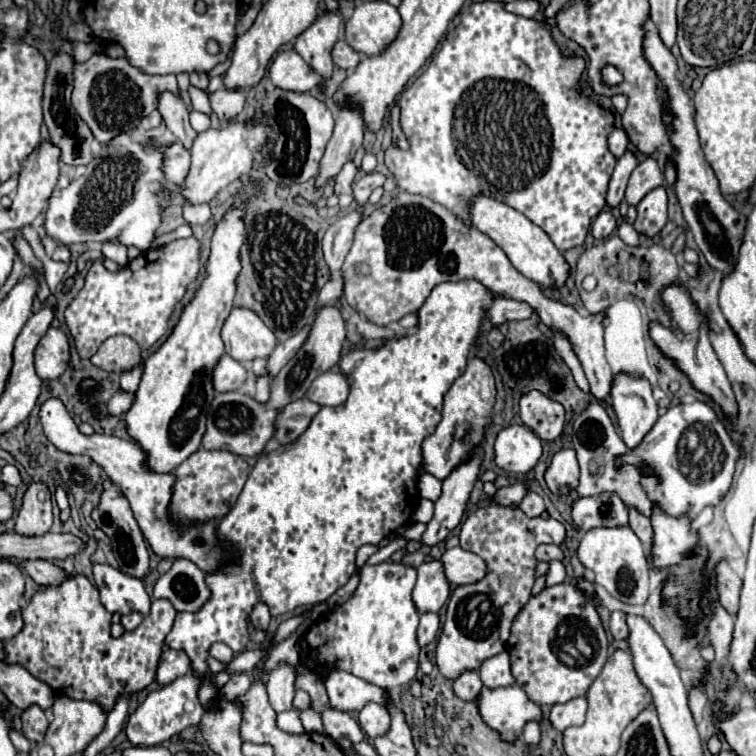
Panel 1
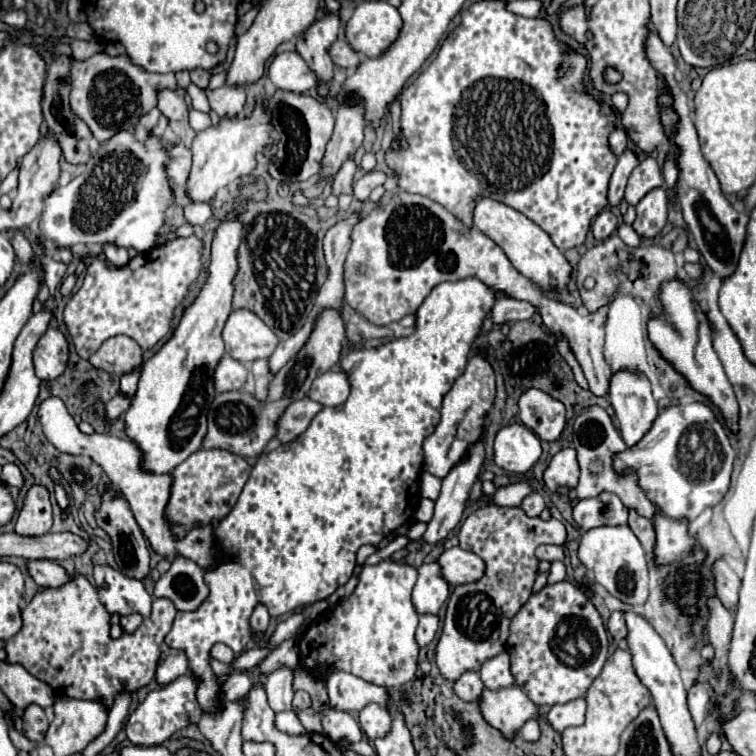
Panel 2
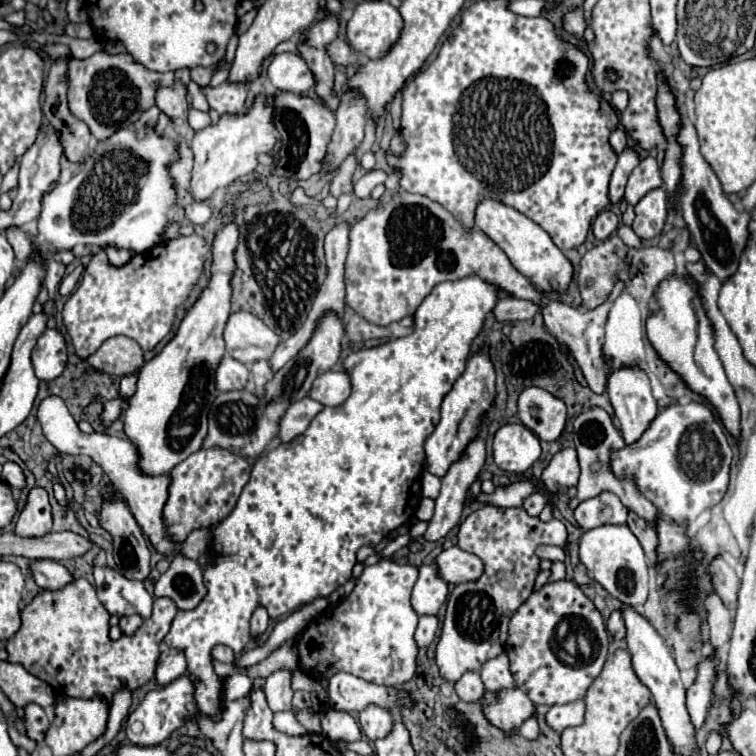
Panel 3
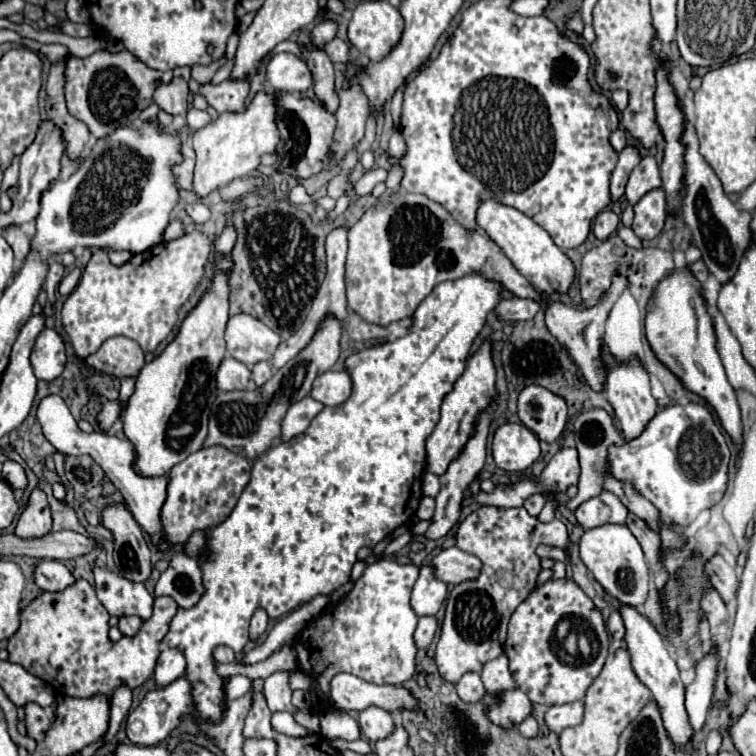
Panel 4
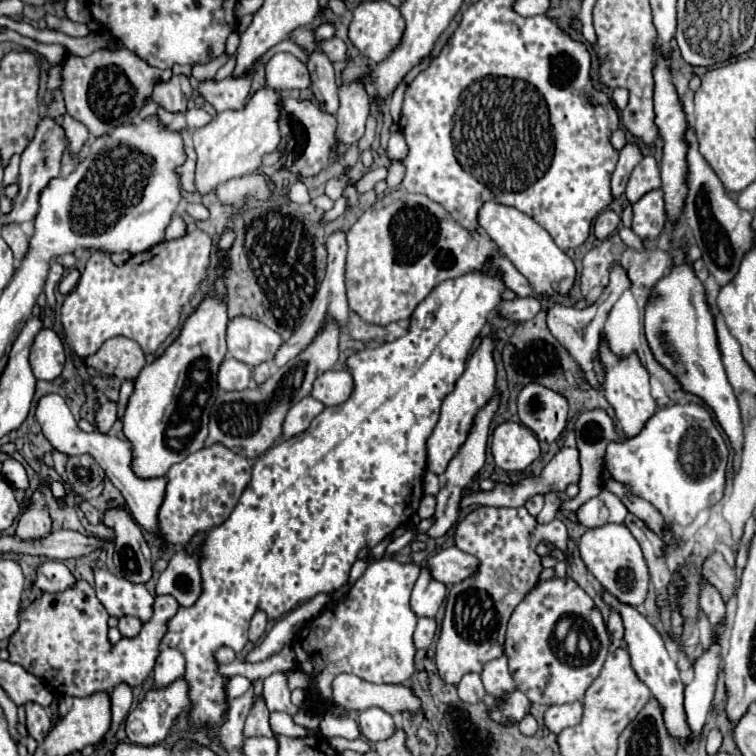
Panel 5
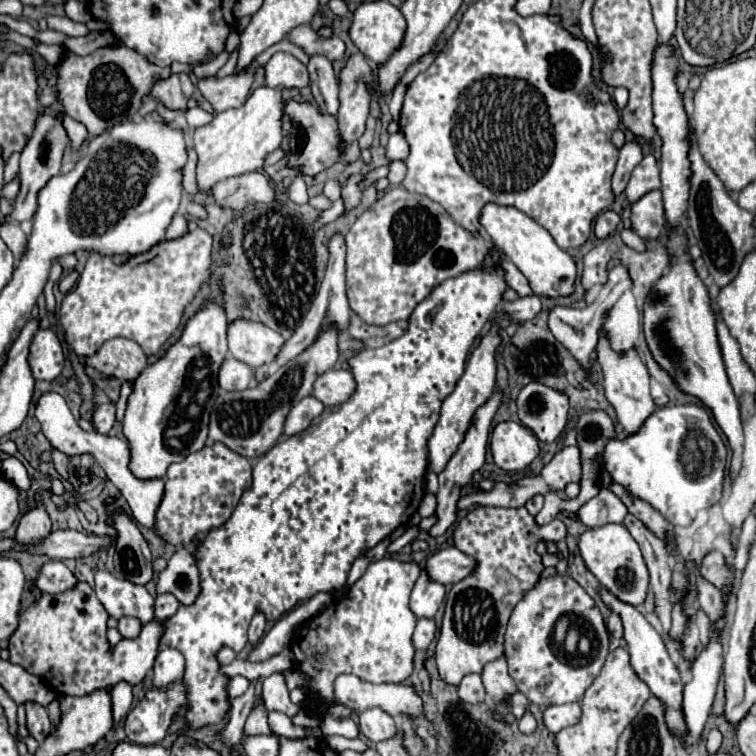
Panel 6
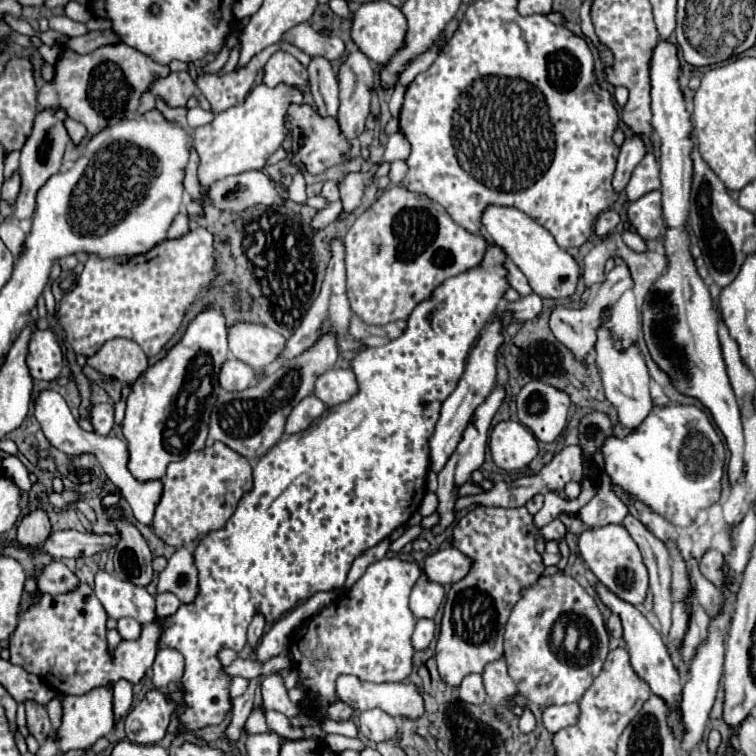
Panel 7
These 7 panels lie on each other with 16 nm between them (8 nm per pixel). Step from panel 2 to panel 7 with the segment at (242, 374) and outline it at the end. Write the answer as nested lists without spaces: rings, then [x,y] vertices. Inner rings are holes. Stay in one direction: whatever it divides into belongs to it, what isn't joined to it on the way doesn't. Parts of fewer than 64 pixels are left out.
[[[228,358],[224,364],[222,364],[222,370],[220,370],[220,386],[224,390],[244,390],[252,384],[254,380],[254,370],[236,360],[236,358]]]

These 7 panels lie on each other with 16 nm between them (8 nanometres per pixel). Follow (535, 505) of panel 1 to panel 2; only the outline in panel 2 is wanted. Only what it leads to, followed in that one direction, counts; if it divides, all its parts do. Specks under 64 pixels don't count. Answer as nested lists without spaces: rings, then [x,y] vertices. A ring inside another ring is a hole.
[[[532,492],[532,494],[528,494],[528,496],[522,500],[520,508],[522,508],[528,516],[534,518],[534,516],[540,516],[540,514],[542,514],[542,510],[546,508],[546,502],[544,502],[544,498],[542,498],[540,494]]]

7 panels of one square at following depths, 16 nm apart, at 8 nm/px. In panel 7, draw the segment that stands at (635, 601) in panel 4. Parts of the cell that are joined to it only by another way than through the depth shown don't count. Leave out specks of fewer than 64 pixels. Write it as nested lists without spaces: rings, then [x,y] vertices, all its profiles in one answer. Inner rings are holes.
[[[608,524],[600,528],[590,528],[580,534],[578,548],[580,548],[580,556],[584,558],[584,562],[594,572],[600,584],[604,584],[624,602],[630,602],[634,606],[644,602],[648,592],[648,570],[642,562],[640,548],[636,548],[636,542],[632,540],[632,536],[628,536],[628,530],[624,526]]]

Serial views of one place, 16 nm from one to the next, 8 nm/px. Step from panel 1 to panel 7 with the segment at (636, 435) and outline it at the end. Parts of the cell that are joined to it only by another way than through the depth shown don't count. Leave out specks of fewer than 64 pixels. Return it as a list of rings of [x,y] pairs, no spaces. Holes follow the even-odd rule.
[[[602,326],[598,330],[598,342],[596,342],[596,364],[600,366],[600,376],[602,376],[602,384],[606,390],[606,398],[614,404],[616,412],[618,412],[618,422],[628,430],[634,432],[642,422],[644,416],[648,416],[648,412],[654,410],[654,402],[650,396],[650,376],[648,376],[648,368],[638,352],[636,346],[628,348],[628,350],[616,350],[612,346],[612,338],[610,332],[606,330],[606,326]]]

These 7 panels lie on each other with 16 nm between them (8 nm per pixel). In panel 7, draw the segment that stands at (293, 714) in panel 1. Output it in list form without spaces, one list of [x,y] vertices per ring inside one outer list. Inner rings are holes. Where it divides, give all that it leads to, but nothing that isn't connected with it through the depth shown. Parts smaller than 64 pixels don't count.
[[[268,710],[268,712],[266,712],[266,720],[268,720],[268,728],[270,728],[272,732],[284,736],[284,738],[298,740],[298,738],[304,736],[304,730],[302,730],[302,728],[294,728],[294,726],[290,724],[290,718],[284,716],[284,714],[280,714],[280,712]]]

